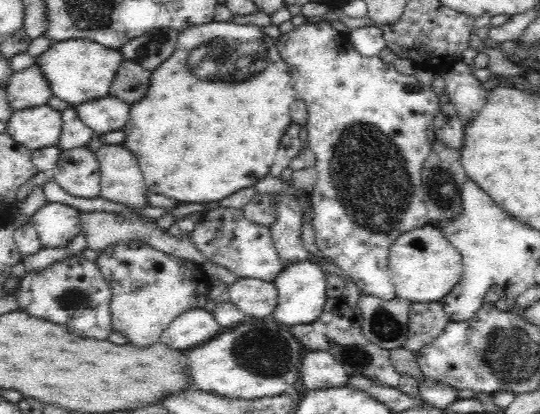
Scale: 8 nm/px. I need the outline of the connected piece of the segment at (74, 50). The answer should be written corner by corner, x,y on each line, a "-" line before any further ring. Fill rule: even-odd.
67,39
53,43
34,59
38,70
44,74
52,95
74,107
86,100
100,99
109,95
114,71
123,61
123,56
121,50
112,50
93,41

